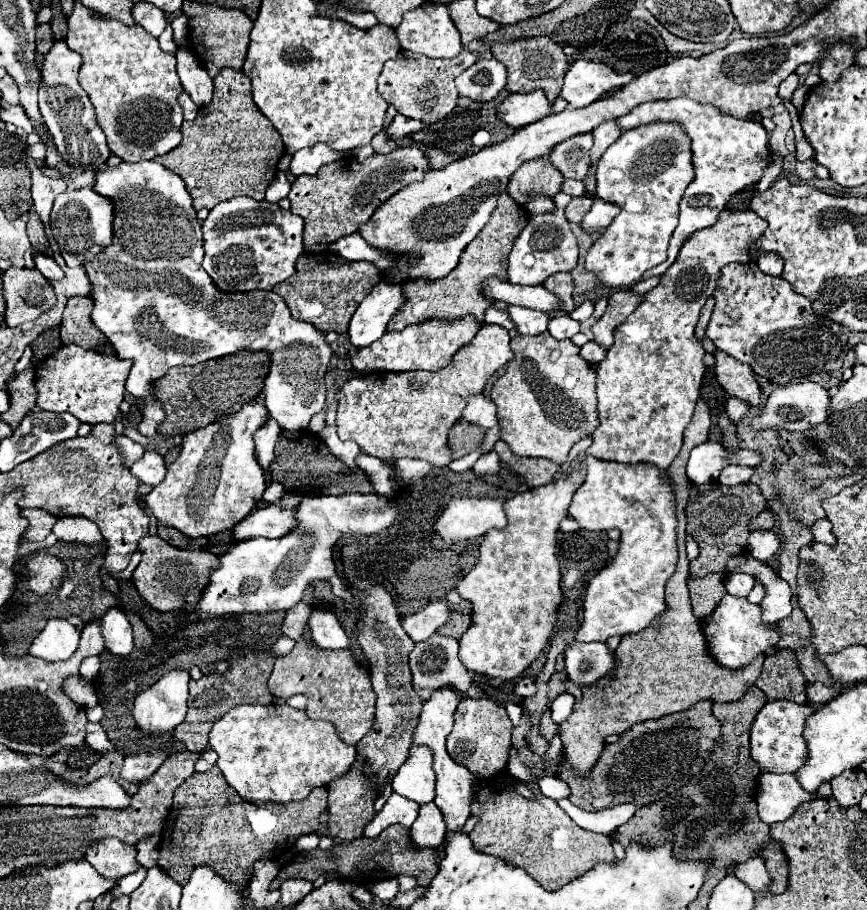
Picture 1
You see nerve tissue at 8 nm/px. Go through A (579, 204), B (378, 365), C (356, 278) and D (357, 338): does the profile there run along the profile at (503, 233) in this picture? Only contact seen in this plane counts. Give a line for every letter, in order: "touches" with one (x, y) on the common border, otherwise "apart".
A: apart
B: touches (438, 319)
C: apart
D: touches (397, 311)

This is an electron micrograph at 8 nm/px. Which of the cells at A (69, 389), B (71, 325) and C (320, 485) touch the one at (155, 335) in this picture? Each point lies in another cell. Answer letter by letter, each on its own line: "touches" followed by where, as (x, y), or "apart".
A: touches (129, 369)
B: touches (92, 320)
C: touches (294, 430)

